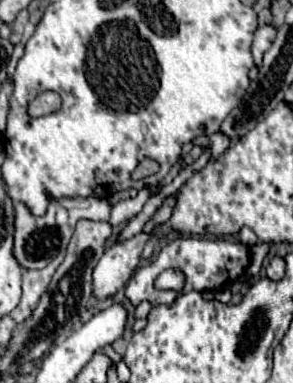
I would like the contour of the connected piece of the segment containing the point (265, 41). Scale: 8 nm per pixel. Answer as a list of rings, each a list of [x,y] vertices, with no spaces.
[[[273,24],[257,28],[255,40],[253,40],[253,58],[255,58],[255,64],[261,64],[261,58],[263,58],[265,50],[271,46],[275,34],[277,34],[277,28]]]

